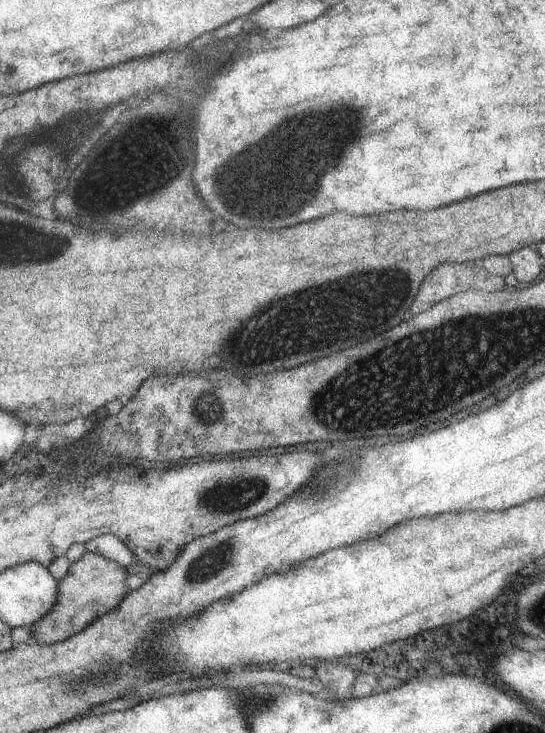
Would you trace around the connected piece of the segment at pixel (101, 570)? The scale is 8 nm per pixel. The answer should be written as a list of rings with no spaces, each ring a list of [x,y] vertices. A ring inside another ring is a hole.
[[[86,551],[77,562],[70,564],[68,574],[58,582],[58,598],[52,606],[53,610],[48,611],[38,622],[30,626],[36,642],[41,645],[62,642],[84,630],[100,616],[114,610],[130,592],[124,586],[128,576],[125,566]]]

